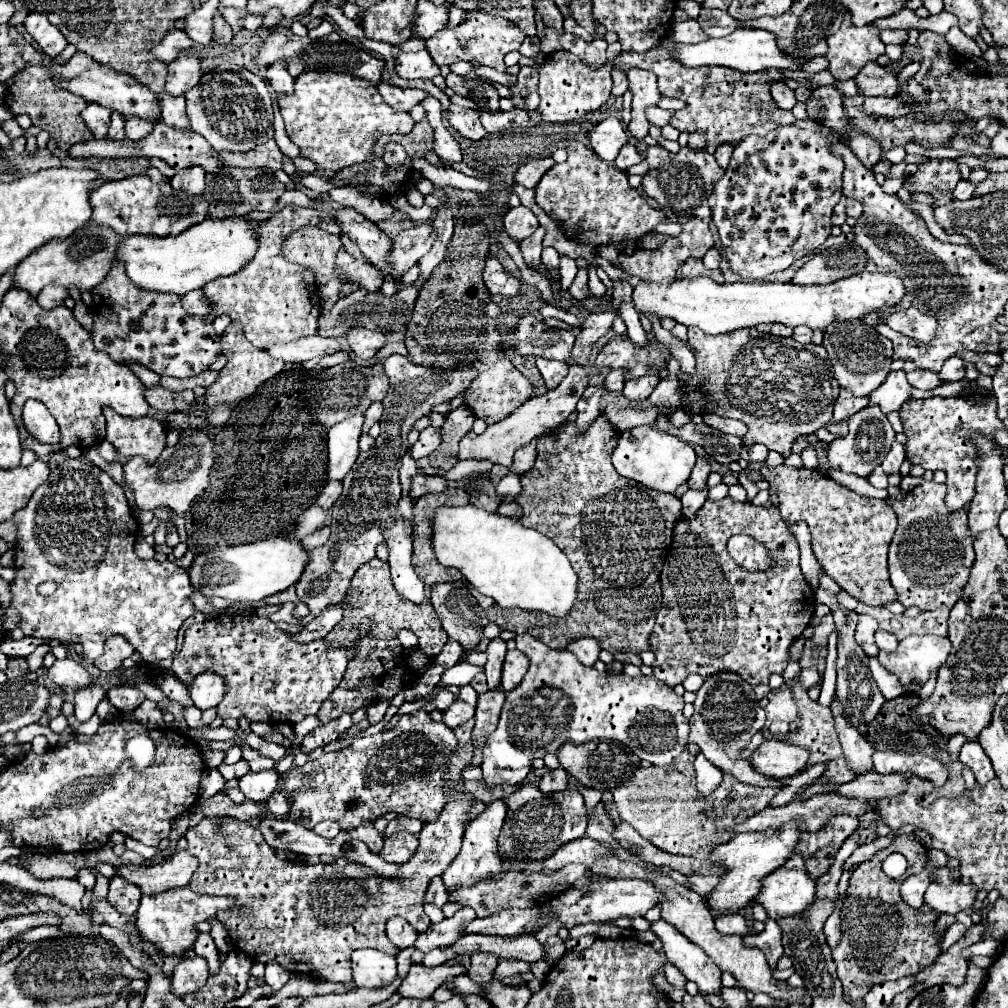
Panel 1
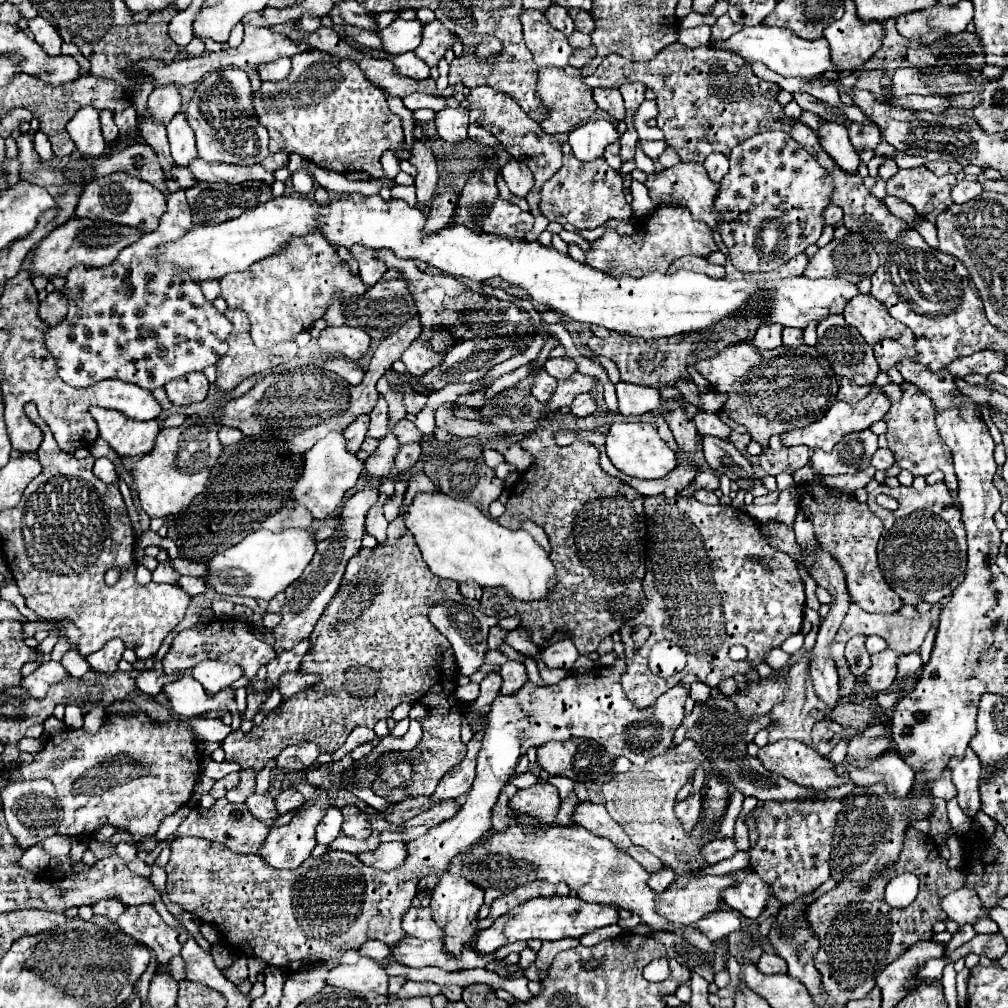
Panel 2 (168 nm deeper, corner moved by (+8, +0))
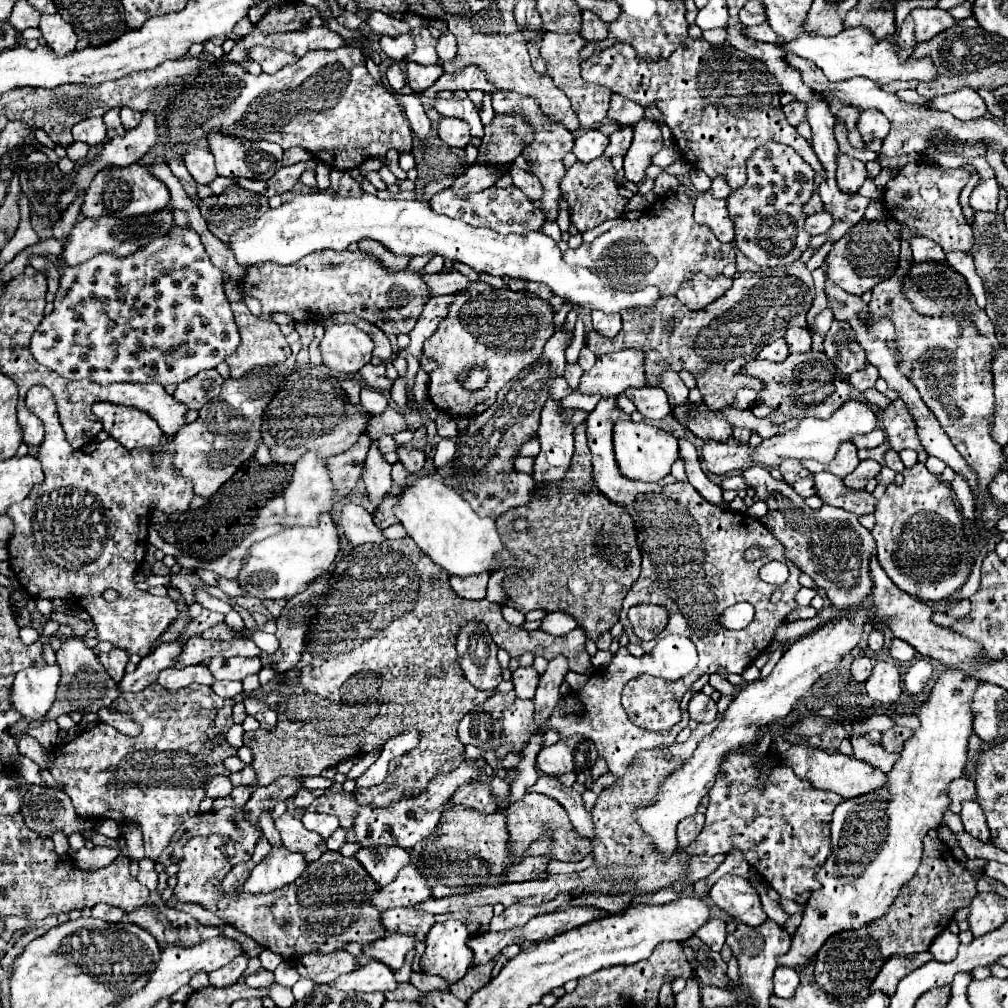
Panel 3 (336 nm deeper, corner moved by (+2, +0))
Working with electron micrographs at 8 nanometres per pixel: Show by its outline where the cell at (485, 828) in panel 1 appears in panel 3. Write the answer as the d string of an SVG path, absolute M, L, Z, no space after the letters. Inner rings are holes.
M468 920L436 922L426 936L426 952L422 960L424 974L438 974L450 984L460 980L472 964L472 952L466 940L472 930Z

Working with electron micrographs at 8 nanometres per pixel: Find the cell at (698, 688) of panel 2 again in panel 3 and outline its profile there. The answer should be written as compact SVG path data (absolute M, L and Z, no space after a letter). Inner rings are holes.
M696 692L688 702L688 712L690 712L690 718L696 722L712 722L718 714L718 706L712 700L712 696L704 692Z

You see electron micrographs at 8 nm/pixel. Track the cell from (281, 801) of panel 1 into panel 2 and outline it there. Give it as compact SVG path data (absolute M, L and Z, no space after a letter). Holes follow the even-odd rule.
M288 788L288 792L282 792L278 798L276 798L276 808L280 814L286 814L286 812L292 812L296 808L300 808L304 804L304 796L294 790L294 788Z

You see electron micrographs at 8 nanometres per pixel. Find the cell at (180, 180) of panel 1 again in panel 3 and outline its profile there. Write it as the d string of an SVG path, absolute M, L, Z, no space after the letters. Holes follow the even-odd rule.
M172 226L170 232L154 242L150 242L146 248L140 248L138 252L134 252L132 256L126 258L114 258L110 254L98 254L78 266L66 266L62 276L60 276L60 288L56 292L54 298L54 310L50 316L44 316L38 330L32 336L32 356L46 368L58 372L60 376L68 378L68 380L92 380L96 384L112 384L112 382L158 382L162 386L166 384L178 384L182 380L192 378L194 374L202 372L202 370L210 370L216 368L220 362L224 362L226 356L234 354L236 348L240 344L240 334L230 310L230 304L224 296L224 284L222 284L222 274L216 266L212 266L202 242L200 242L200 234L196 230L192 230L190 226Z

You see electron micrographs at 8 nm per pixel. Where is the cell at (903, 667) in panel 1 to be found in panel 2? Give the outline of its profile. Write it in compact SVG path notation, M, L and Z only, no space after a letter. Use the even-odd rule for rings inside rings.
M884 650L872 656L872 666L864 674L864 682L870 686L874 694L886 692L892 686L896 678L896 660L898 654L894 650Z

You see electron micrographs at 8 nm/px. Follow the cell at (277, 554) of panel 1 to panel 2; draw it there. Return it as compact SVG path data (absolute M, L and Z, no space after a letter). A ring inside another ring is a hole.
M260 528L254 534L246 536L240 544L224 550L222 554L210 560L206 584L216 592L228 596L272 600L276 594L284 592L296 578L300 578L304 568L310 564L314 552L316 552L316 540L310 530L290 528L276 534Z

